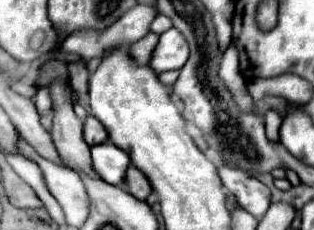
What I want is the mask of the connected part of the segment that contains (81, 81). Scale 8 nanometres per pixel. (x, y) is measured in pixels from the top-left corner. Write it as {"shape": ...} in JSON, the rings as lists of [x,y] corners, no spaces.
{"shape":[[[79,59],[79,61],[71,61],[67,63],[67,71],[69,71],[69,79],[71,79],[71,85],[77,89],[79,95],[87,93],[87,79],[89,79],[89,71],[85,67],[85,63]]]}

